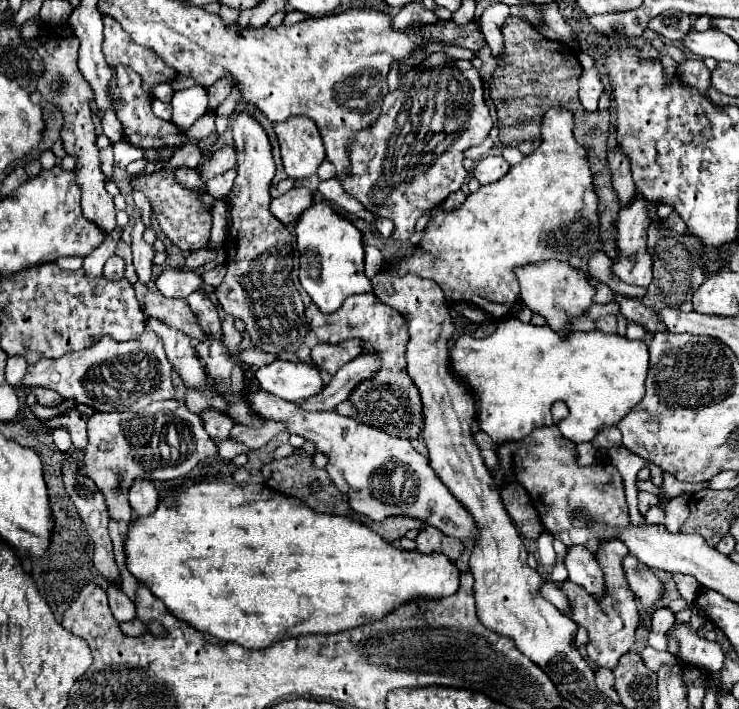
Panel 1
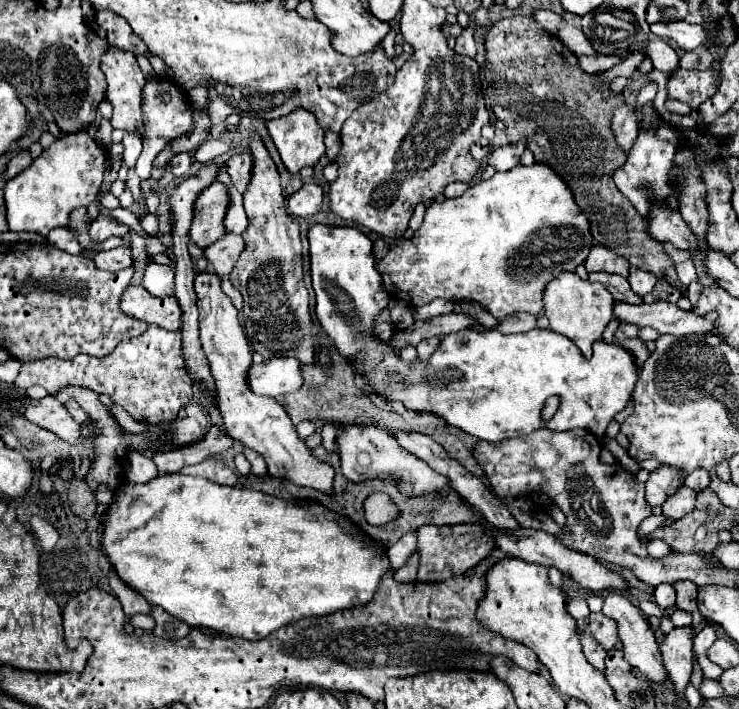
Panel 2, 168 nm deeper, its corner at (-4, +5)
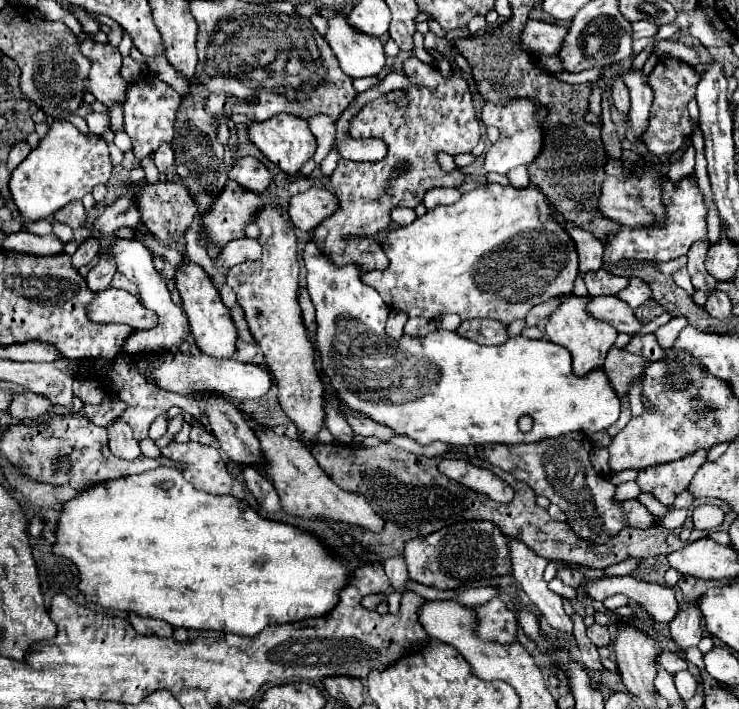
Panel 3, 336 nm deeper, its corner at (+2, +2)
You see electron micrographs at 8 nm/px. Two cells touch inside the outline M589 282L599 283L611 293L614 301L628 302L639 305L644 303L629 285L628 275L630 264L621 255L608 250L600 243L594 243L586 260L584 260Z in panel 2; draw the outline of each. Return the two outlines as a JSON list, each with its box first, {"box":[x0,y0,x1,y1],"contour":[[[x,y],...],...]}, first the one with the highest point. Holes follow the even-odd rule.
[{"box":[584,243,630,277],"contour":[[[594,243],[584,263],[588,273],[608,272],[620,274],[622,277],[629,275],[630,264],[628,260],[615,254],[613,250],[608,250],[606,246],[602,246],[600,243]]]},{"box":[588,272,644,305],"contour":[[[590,272],[588,276],[589,282],[602,284],[611,293],[614,301],[628,302],[634,305],[644,303],[642,297],[637,296],[633,292],[633,289],[629,285],[628,277],[608,272]]]}]

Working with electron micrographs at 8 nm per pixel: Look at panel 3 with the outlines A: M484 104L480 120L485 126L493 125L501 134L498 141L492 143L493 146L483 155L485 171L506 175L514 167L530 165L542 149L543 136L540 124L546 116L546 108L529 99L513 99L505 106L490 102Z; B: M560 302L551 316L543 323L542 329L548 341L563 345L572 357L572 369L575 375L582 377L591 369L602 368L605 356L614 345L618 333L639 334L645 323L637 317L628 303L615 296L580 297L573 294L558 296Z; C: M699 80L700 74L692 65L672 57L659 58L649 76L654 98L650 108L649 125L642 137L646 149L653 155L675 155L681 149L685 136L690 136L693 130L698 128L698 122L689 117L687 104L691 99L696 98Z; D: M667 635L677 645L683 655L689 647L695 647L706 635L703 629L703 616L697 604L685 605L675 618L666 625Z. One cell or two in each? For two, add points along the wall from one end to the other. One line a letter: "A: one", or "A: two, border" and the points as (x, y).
A: one
B: two, border (590, 297), (586, 310), (596, 319), (609, 323), (618, 332)
C: one
D: one

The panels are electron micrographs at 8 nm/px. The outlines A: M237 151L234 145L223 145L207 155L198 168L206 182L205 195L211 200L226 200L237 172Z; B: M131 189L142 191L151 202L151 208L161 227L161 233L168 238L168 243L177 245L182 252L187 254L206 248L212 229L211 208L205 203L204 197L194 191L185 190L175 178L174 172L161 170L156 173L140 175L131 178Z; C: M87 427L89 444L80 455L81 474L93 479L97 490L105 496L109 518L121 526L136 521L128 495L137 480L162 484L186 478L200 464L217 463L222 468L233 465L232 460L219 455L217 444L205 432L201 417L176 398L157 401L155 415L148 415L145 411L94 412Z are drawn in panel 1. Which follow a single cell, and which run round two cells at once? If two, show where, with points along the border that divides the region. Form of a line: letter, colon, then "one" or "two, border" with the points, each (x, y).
A: two, border (235, 168), (229, 168), (217, 173), (205, 181)
B: one
C: one

